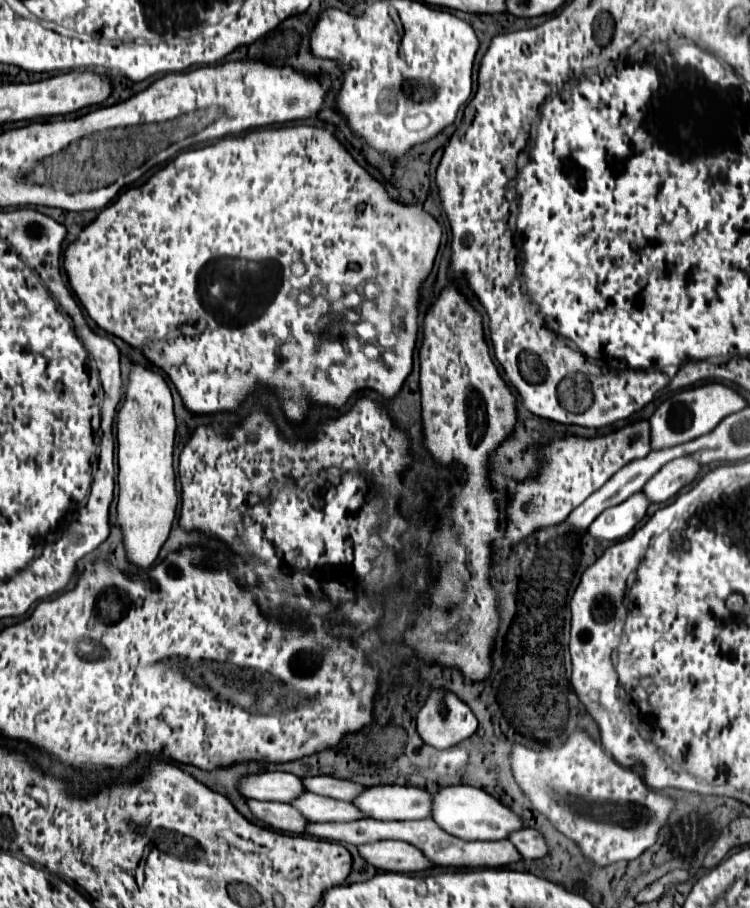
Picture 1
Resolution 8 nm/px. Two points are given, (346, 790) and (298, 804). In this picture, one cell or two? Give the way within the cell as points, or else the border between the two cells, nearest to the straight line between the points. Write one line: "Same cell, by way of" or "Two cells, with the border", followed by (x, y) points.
Two cells, with the border (305, 792), (312, 792), (318, 795), (323, 795), (326, 797), (331, 797), (342, 801), (352, 802)

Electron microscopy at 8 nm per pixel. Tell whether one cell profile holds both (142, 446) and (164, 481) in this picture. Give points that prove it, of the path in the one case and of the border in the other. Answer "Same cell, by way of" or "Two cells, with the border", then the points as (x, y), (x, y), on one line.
Same cell, by way of (155, 464)

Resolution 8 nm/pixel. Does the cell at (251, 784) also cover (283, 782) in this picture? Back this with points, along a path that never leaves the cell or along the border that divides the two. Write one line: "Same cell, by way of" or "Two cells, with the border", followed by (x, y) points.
Same cell, by way of (267, 783)

